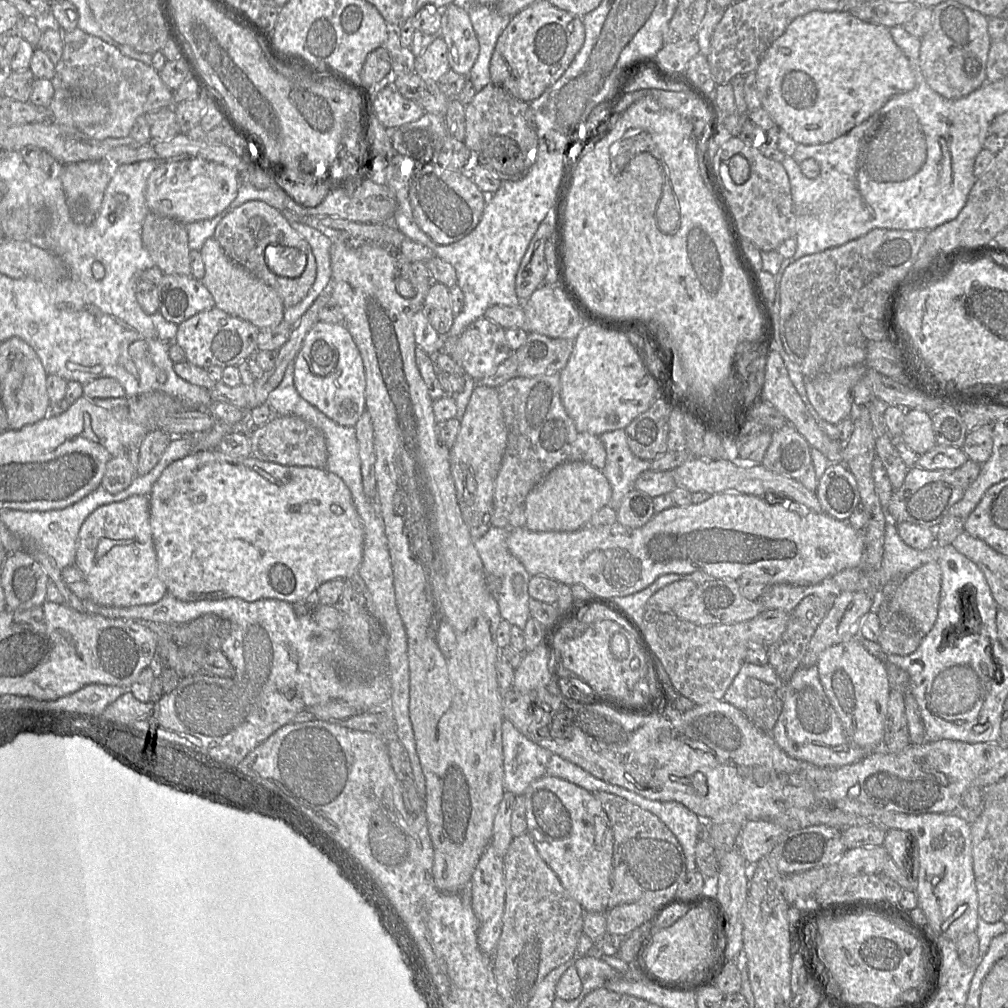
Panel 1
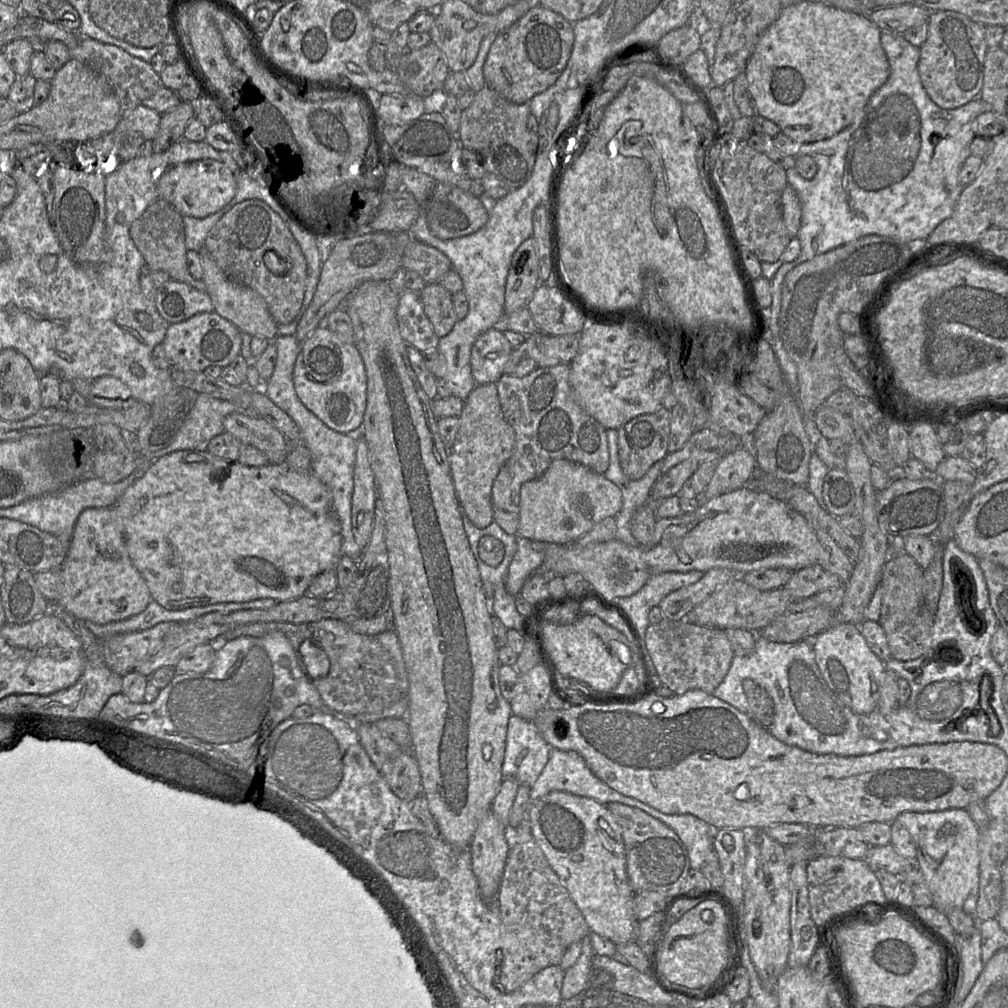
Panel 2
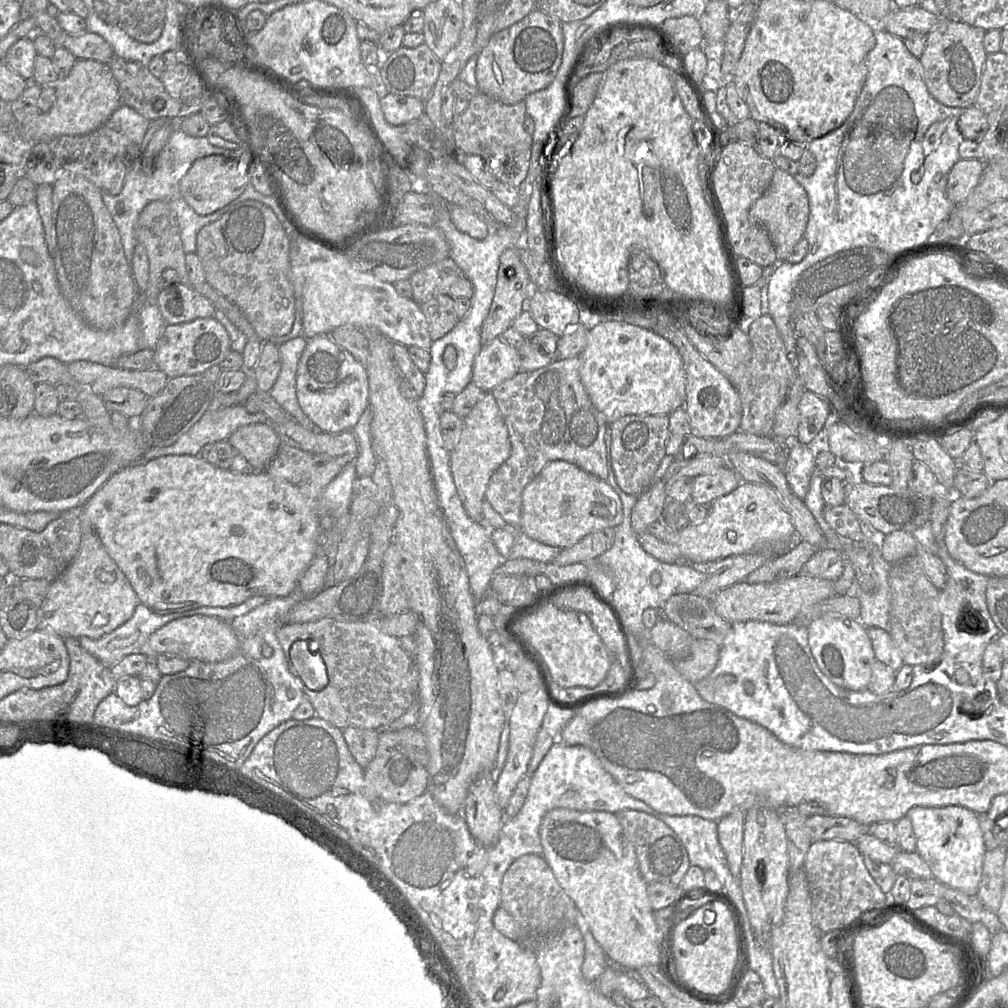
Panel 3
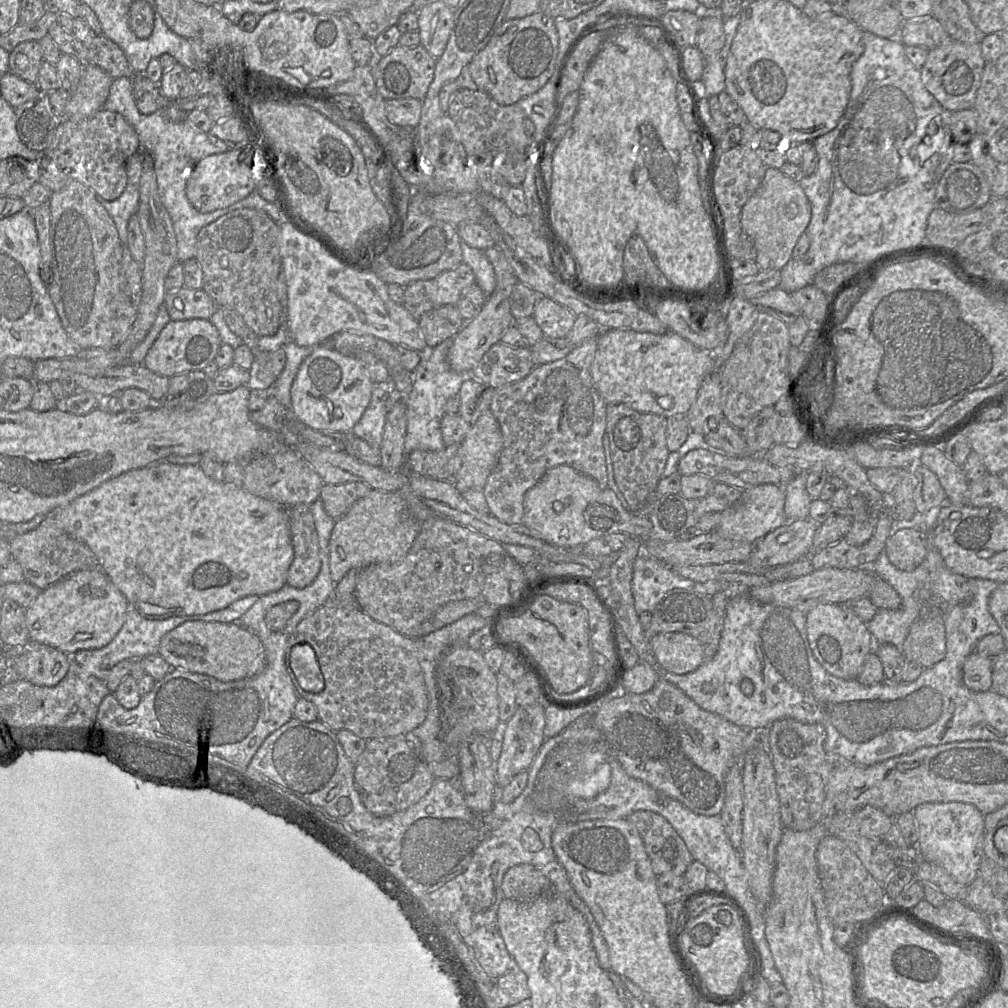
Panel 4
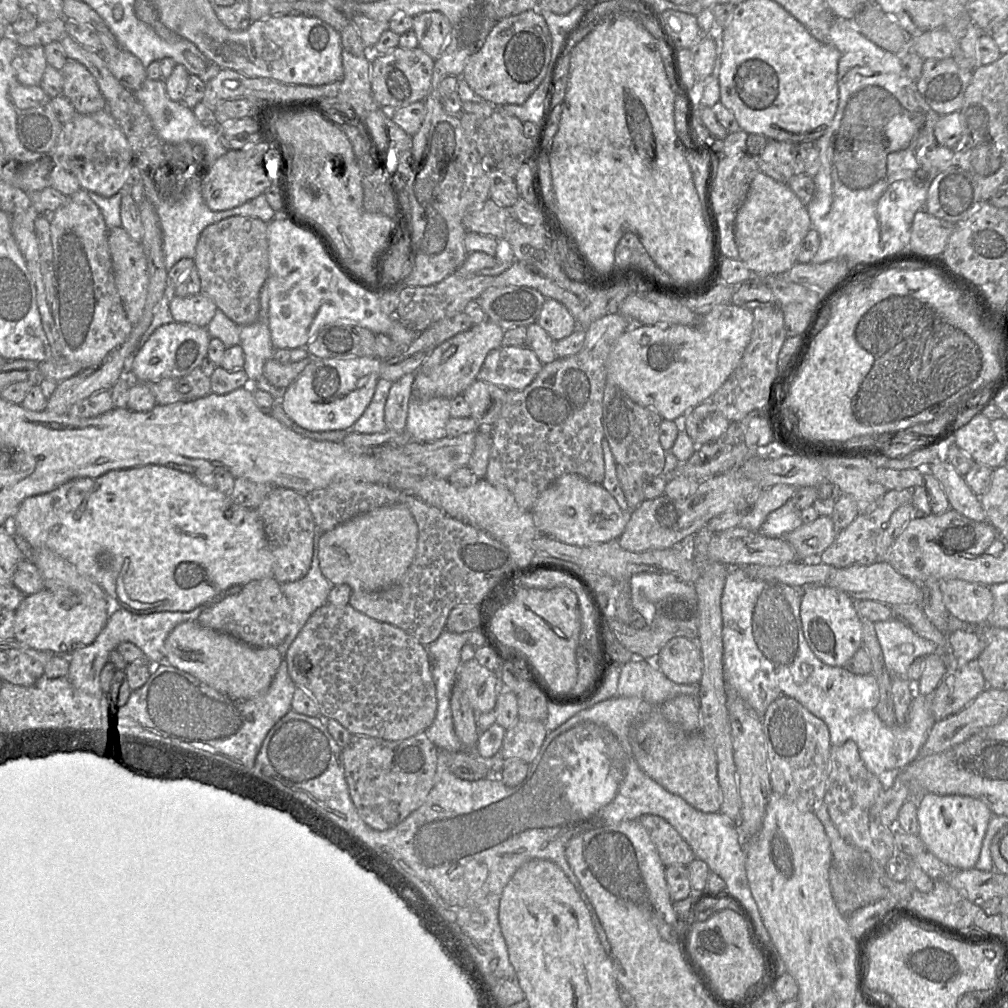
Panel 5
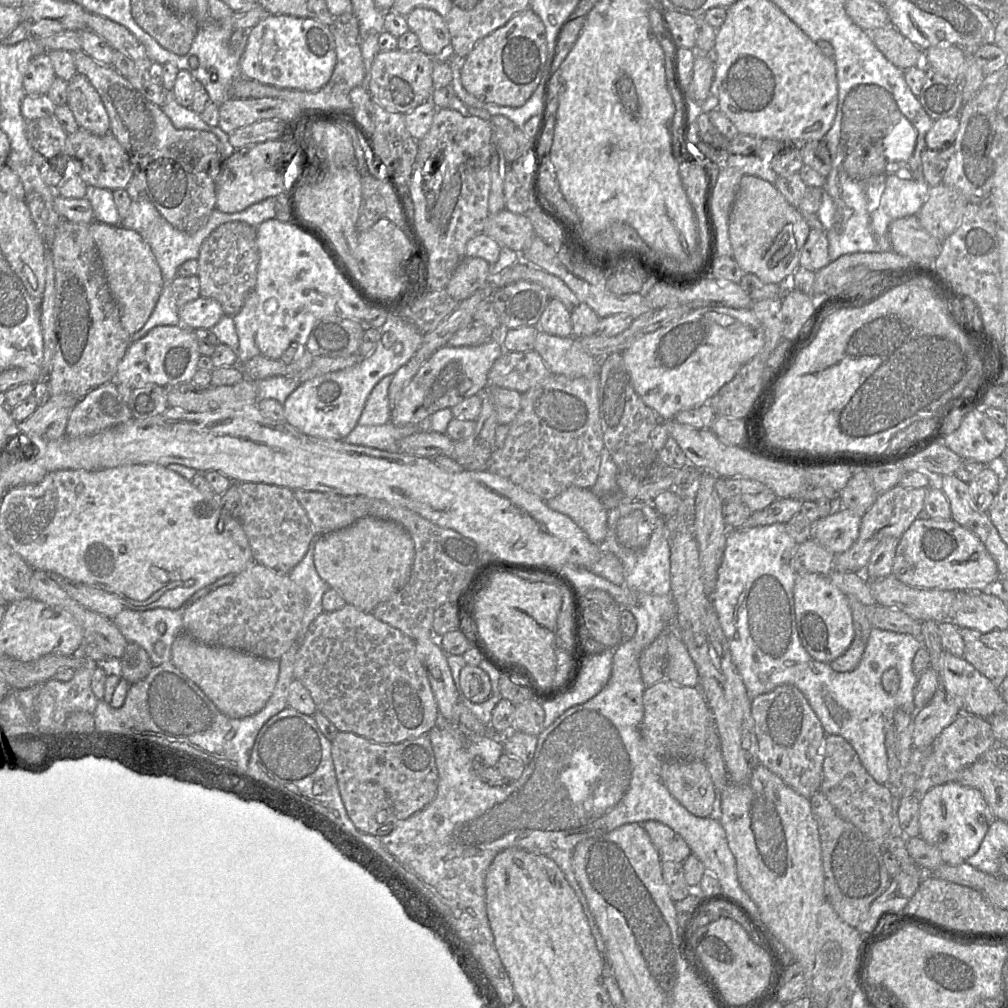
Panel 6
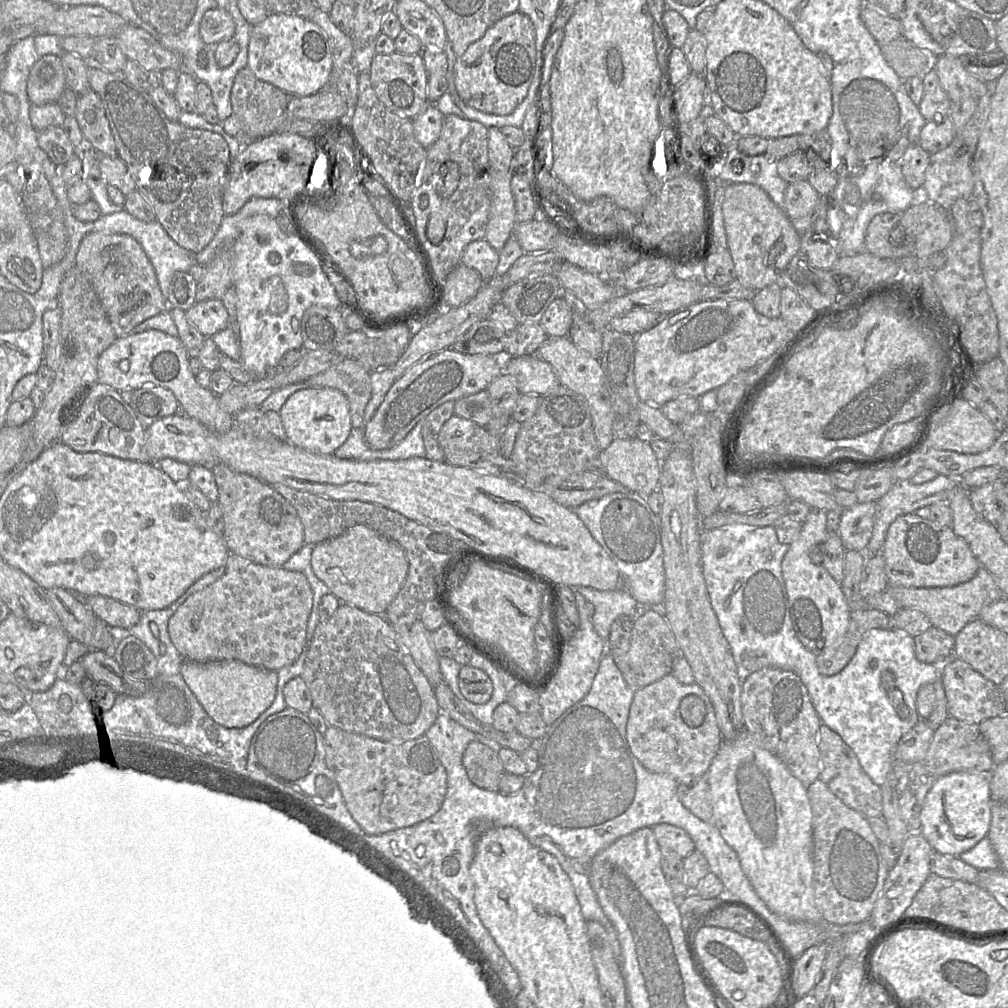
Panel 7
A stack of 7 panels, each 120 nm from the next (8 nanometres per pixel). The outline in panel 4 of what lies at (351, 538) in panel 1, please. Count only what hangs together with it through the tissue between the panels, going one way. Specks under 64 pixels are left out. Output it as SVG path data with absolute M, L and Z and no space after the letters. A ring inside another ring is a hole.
M158 463L134 469L113 477L70 504L58 507L46 516L62 523L63 529L73 538L85 543L97 557L100 568L126 597L129 606L134 607L148 619L165 619L170 616L205 614L227 607L233 601L246 595L264 595L281 589L287 582L287 572L293 560L293 546L290 536L286 507L255 496L241 488L229 486L208 478L198 465L176 465Z

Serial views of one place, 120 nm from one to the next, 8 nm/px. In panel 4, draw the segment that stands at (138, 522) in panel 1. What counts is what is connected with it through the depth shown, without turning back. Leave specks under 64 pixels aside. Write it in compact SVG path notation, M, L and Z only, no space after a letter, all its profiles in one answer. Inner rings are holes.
M101 569L80 570L41 590L35 601L26 608L26 626L30 641L57 648L68 657L81 649L95 649L108 644L118 633L125 619L129 603Z

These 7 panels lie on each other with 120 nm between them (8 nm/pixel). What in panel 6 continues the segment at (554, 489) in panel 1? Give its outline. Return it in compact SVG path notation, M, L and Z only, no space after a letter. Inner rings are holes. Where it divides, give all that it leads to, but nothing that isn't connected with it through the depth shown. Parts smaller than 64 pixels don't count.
M571 486L546 500L546 504L550 509L570 517L592 542L603 543L608 510L591 488Z

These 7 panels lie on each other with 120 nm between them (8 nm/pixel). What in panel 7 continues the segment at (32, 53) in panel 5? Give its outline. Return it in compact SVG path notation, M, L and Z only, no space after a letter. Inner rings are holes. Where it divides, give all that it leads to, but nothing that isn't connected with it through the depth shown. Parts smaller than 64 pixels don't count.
M44 55L33 65L28 81L27 94L32 105L57 103L67 88L65 72L58 55Z

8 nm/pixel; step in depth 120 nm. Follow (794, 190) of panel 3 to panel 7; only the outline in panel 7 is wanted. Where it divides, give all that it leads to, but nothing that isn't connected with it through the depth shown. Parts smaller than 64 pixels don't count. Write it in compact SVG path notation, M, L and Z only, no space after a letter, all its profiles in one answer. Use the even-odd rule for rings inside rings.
M724 183L723 221L736 278L743 286L758 291L780 282L782 273L799 253L801 236L791 224L784 209L779 208L768 194L751 183Z

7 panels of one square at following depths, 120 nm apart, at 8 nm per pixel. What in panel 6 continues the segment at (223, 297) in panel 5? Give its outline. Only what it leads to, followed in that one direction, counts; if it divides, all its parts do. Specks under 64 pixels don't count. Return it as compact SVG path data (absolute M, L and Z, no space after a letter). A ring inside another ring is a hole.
M228 222L217 227L201 244L199 249L198 272L199 293L203 298L212 298L219 302L224 314L230 317L237 315L242 309L249 293L254 290L257 279L259 253L257 247L257 230L245 222Z

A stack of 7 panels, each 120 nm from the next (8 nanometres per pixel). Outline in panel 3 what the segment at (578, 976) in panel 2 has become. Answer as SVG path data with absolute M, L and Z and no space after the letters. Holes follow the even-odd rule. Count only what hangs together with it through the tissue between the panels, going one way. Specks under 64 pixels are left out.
M579 910L576 916L576 925L585 943L585 956L581 968L583 977L588 982L595 982L608 967L606 953L594 939L586 919Z

